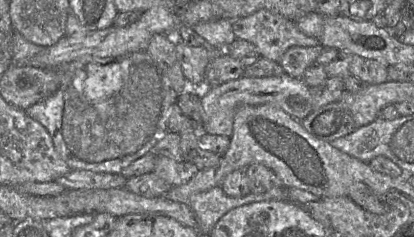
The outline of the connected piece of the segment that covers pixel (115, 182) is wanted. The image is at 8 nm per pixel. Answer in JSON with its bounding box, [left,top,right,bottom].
[54,170,127,189]

